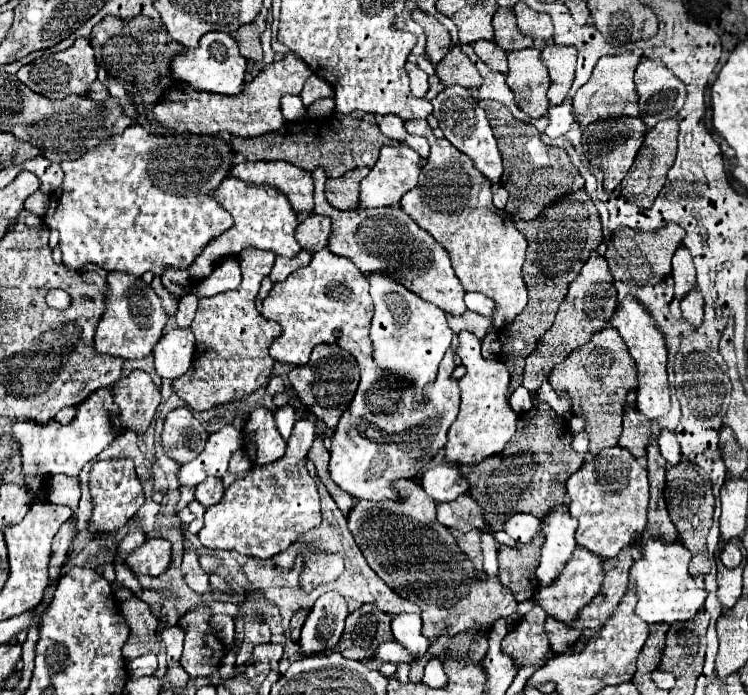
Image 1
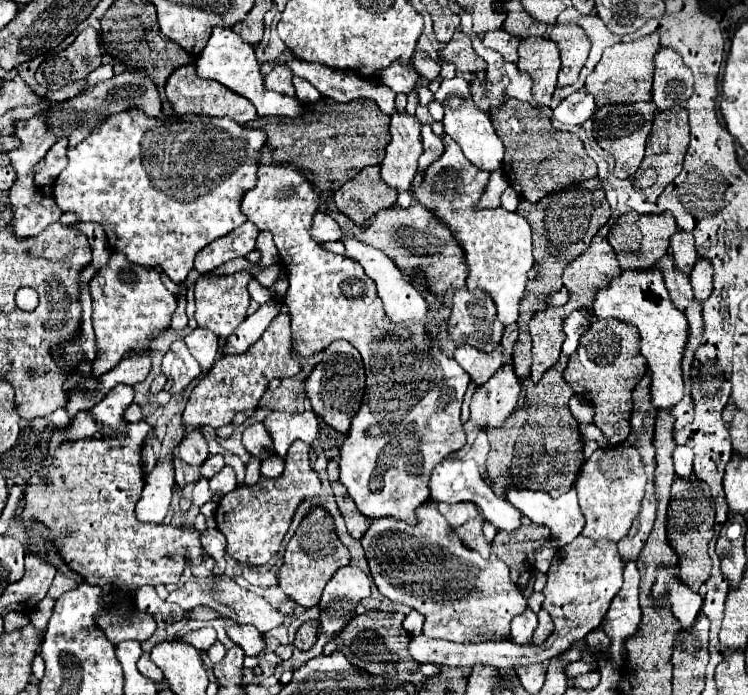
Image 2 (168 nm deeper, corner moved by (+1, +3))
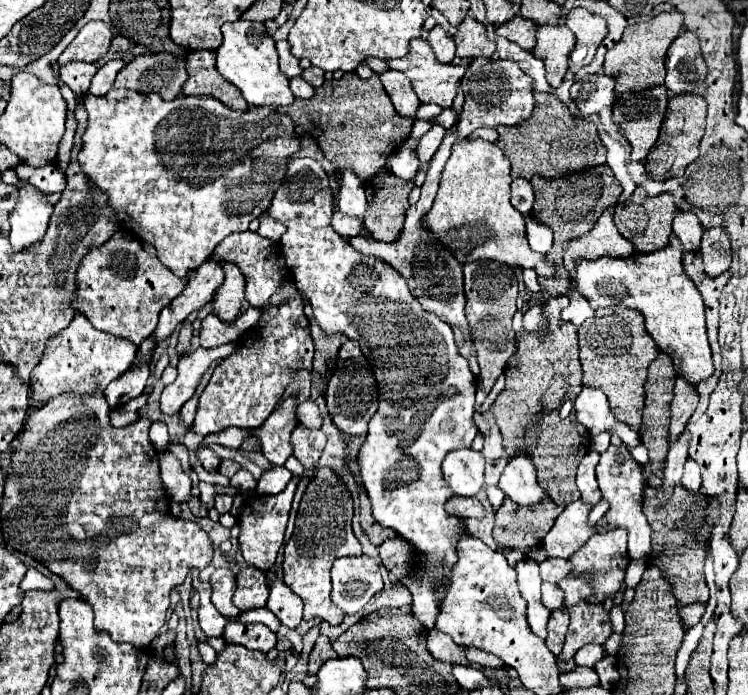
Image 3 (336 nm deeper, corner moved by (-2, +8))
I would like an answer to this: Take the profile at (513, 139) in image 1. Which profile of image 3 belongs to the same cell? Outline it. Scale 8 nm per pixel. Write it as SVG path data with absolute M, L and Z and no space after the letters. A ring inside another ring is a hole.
M536 92L536 112L532 114L532 120L526 120L524 124L512 128L500 126L496 130L500 134L496 146L510 160L512 178L560 178L606 162L606 146L598 136L596 124L570 114L566 104L556 94Z

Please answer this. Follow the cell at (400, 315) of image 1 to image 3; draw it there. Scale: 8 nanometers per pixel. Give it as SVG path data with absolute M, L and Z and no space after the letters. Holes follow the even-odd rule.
M344 168L340 172L342 184L338 192L338 208L350 216L364 216L366 210L366 194L364 194L364 180L360 180L352 168Z

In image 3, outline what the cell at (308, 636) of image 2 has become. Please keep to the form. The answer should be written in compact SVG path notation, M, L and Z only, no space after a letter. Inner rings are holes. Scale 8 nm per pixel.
M320 636L316 640L316 646L310 654L310 660L308 660L308 674L318 674L320 666L326 662L326 660L332 660L332 658L338 658L338 654L332 650L332 644L326 636Z

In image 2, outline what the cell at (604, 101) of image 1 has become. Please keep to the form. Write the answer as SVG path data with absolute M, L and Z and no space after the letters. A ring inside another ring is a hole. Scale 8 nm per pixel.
M651 33L631 43L617 43L603 51L601 61L595 71L585 81L585 91L595 97L597 107L603 105L629 105L639 101L651 101L651 81L653 81L653 57L659 51L659 37Z

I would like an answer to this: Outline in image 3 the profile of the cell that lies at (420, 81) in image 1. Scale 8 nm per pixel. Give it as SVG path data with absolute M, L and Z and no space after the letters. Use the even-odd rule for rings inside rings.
M434 26L430 32L428 32L428 42L432 44L434 52L436 52L436 58L440 62L452 62L456 58L456 44L452 40L450 34L446 34L440 26Z

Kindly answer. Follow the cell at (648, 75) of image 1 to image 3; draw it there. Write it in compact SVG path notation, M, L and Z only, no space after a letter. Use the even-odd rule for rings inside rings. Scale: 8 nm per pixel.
M682 32L668 48L666 54L666 86L674 94L694 92L706 78L706 62L700 42L694 32Z

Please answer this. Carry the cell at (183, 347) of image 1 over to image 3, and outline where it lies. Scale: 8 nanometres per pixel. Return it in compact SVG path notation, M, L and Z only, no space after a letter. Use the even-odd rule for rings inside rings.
M226 344L218 348L198 348L186 356L180 356L178 362L178 378L164 388L162 398L160 398L160 410L166 416L174 416L180 412L180 408L192 398L196 386L200 384L202 374L208 370L212 362L224 360L236 352L236 344Z

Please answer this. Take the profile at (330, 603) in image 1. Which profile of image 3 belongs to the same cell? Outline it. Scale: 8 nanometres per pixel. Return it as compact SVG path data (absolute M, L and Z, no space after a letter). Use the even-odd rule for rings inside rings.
M366 554L338 558L332 566L332 602L346 614L358 612L384 588L380 560Z

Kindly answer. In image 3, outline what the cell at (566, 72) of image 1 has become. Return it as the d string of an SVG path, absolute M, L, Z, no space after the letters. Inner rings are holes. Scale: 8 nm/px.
M574 8L566 18L566 26L576 34L576 48L570 54L570 70L578 72L592 62L596 48L608 36L608 24L602 16L584 8Z

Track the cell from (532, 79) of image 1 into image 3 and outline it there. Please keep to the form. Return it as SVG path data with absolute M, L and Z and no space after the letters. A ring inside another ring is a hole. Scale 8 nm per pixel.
M540 26L536 34L536 48L532 50L536 58L542 58L546 64L546 78L552 88L558 88L566 70L568 56L574 50L576 36L568 26Z

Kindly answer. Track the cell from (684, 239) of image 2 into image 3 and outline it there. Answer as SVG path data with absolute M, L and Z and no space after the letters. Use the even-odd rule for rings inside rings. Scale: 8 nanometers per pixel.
M680 210L680 212L674 216L672 228L674 228L674 234L682 240L684 250L696 252L696 250L700 248L700 238L702 238L702 234L704 234L704 228L702 228L702 224L700 224L700 220L698 220L696 214L692 214L692 212L682 212L682 210Z

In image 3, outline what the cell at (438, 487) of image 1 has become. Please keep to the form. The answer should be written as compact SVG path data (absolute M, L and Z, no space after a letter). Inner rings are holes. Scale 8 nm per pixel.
M472 448L452 450L442 464L444 480L454 490L454 496L474 496L484 480L484 456Z

